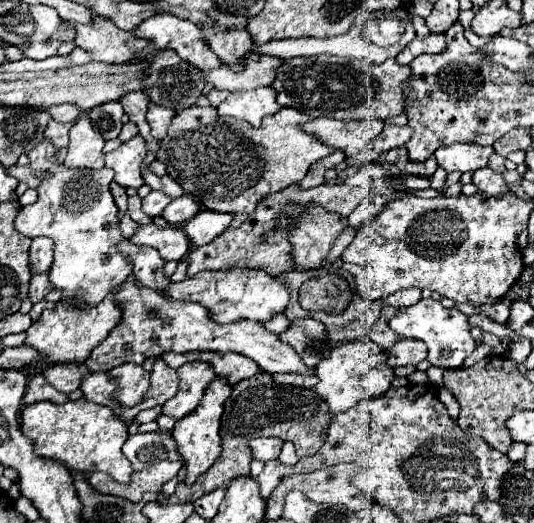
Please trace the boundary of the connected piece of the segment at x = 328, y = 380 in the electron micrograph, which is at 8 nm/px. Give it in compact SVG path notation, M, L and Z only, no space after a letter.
M361 338L337 346L329 358L319 362L315 376L319 378L315 392L329 404L331 414L341 414L361 400L379 398L391 388L391 380L395 378L393 368L389 368L385 362L383 348L379 348L371 338Z

